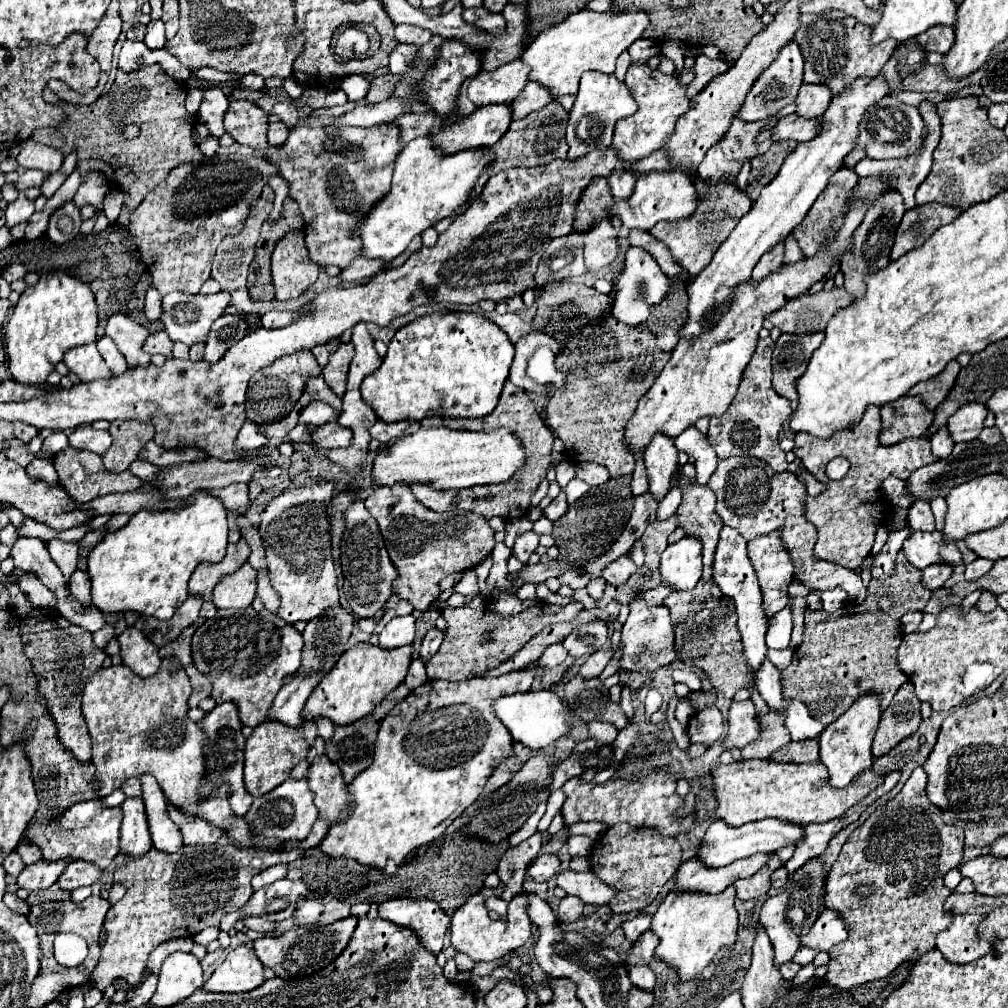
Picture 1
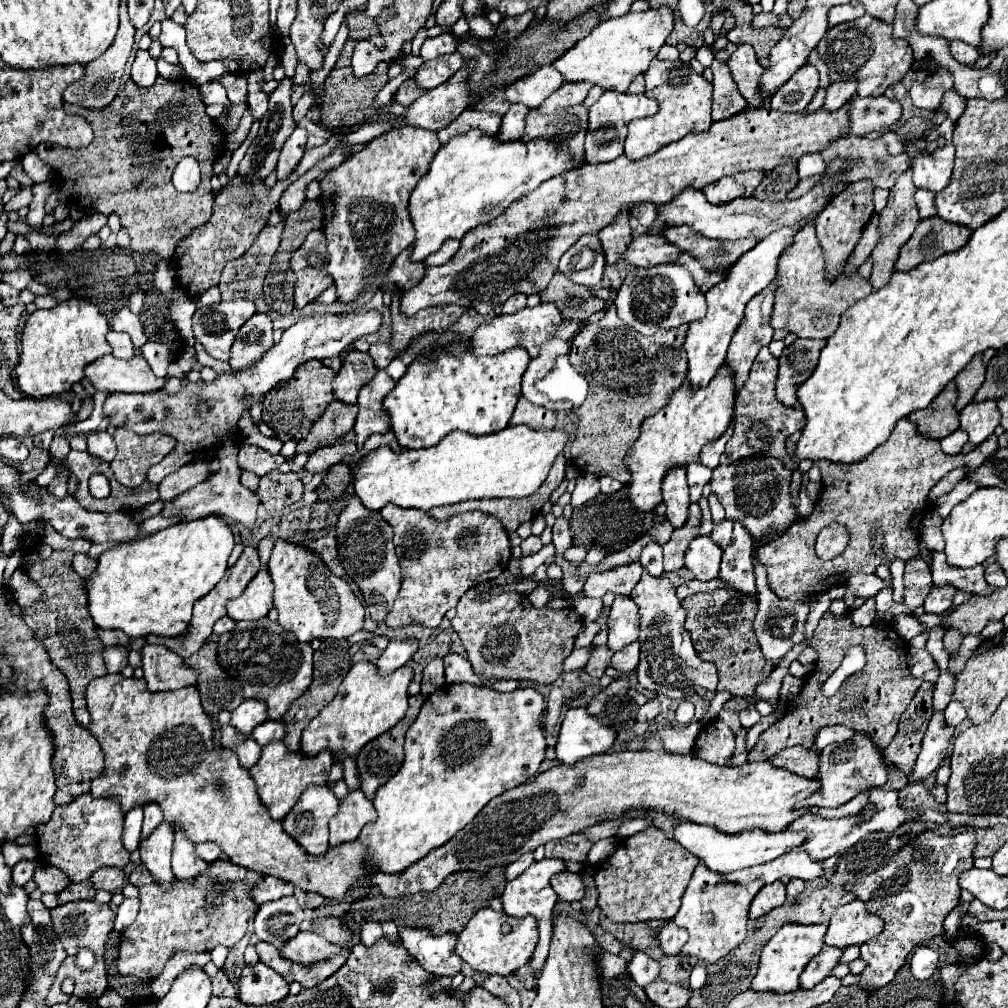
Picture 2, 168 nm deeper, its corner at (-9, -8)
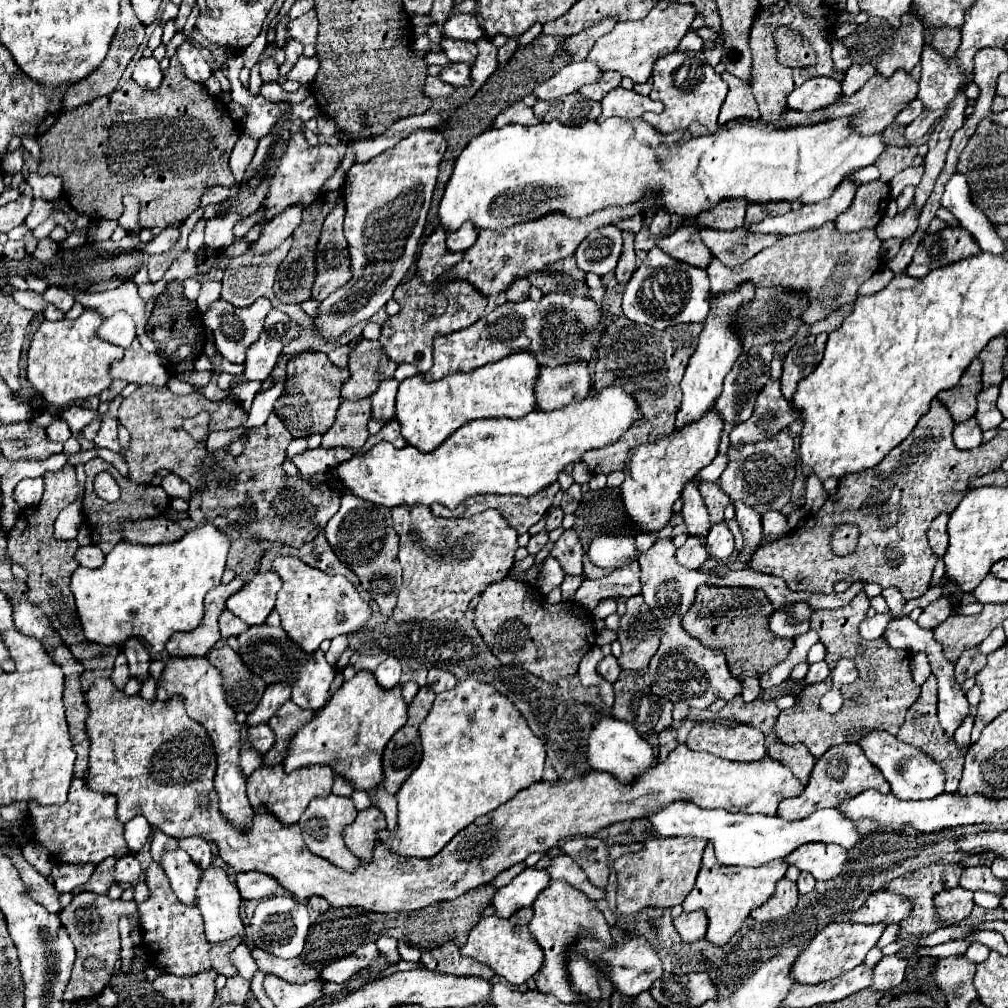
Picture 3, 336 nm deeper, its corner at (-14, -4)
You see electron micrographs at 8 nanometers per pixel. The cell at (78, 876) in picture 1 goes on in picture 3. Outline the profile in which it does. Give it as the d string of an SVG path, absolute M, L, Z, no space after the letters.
M133 854L119 858L113 868L113 878L117 884L135 884L141 874L143 874L143 868Z

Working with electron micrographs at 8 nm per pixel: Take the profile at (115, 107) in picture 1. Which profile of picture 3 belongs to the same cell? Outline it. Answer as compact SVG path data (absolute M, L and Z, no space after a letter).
M171 58L171 64L165 70L163 82L161 82L161 86L157 90L145 90L131 78L131 80L127 80L123 84L121 90L113 92L111 96L103 96L103 98L97 98L97 100L93 100L93 102L89 102L85 106L79 106L79 108L63 112L59 116L57 124L49 132L45 132L43 136L37 138L37 142L41 146L39 174L55 174L55 176L63 178L63 196L65 196L65 200L71 204L73 210L77 210L79 214L87 214L89 218L95 218L95 220L97 218L117 220L123 214L123 196L133 194L133 196L137 196L141 200L141 228L155 228L155 230L179 228L187 220L187 216L193 214L199 208L199 198L201 198L201 194L203 194L203 190L207 186L233 186L235 184L235 178L233 178L233 174L229 170L229 154L231 154L239 134L241 134L241 126L239 126L239 122L235 126L233 118L229 116L227 106L223 102L219 102L217 98L211 98L203 84L187 80L183 70L179 68L179 62L175 58Z

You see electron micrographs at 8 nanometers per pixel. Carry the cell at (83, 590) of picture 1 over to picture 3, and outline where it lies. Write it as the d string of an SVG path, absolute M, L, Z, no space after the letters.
M91 544L91 546L81 546L75 554L75 560L79 562L79 566L85 566L85 568L99 568L103 564L103 552L99 546Z

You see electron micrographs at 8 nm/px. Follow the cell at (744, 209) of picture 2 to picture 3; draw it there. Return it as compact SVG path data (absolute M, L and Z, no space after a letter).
M843 180L839 188L825 200L815 202L815 204L805 204L799 210L789 210L787 214L781 216L767 216L761 222L753 224L743 224L741 228L747 232L757 232L757 234L797 234L805 230L819 228L825 222L831 222L839 212L845 212L849 208L853 196L855 196L855 184L849 180Z

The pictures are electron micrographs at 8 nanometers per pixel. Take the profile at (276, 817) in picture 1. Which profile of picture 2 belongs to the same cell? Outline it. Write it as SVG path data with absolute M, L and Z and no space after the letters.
M328 786L304 790L298 804L282 820L286 832L314 856L328 852L328 820L338 814L340 800Z

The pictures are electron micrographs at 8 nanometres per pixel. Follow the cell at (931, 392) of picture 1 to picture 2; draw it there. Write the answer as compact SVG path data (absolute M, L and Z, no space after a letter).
M982 354L974 356L974 360L956 376L956 386L958 386L958 402L956 408L962 410L966 404L972 402L976 396L978 388L982 386L982 380L986 376L986 364L982 362Z

